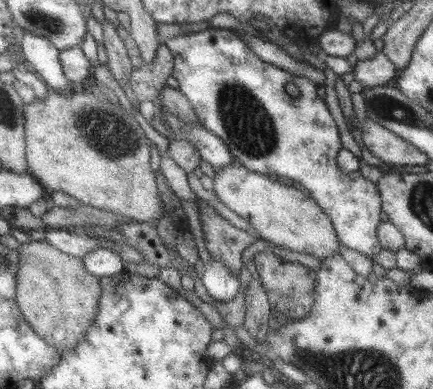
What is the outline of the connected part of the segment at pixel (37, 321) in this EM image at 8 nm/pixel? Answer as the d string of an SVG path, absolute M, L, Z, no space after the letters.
M47 241L22 243L17 251L16 303L30 326L62 354L93 325L102 296L99 277L86 270L82 258L66 254Z

